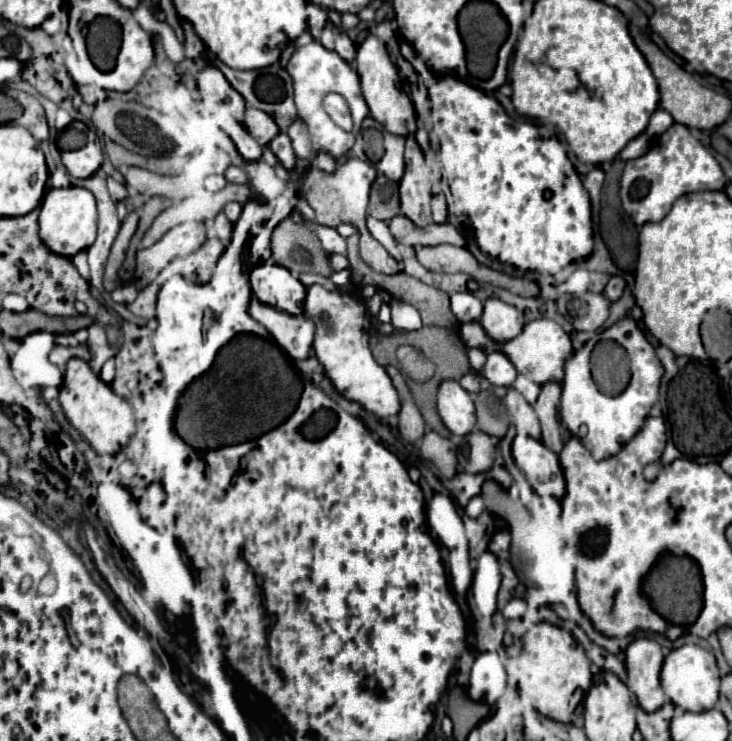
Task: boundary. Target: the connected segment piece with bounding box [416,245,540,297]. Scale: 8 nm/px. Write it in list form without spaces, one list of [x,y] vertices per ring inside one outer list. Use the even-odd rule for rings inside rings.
[[[436,245],[436,247],[420,247],[416,249],[418,261],[434,273],[466,273],[474,277],[478,283],[490,283],[494,287],[508,289],[510,293],[530,297],[530,295],[540,295],[538,285],[526,281],[526,279],[516,279],[498,271],[492,271],[488,267],[482,267],[474,255],[464,249],[464,247],[454,247],[454,245]]]

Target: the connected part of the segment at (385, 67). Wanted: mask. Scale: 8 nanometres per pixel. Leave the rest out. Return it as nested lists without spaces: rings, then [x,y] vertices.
[[[368,35],[366,41],[358,47],[356,53],[356,71],[360,75],[360,83],[362,83],[362,93],[364,99],[370,107],[370,115],[382,123],[386,127],[386,131],[394,133],[394,135],[402,135],[408,137],[416,131],[416,113],[414,113],[414,105],[408,97],[406,91],[402,91],[400,87],[400,79],[398,79],[398,71],[394,67],[394,63],[390,61],[390,55],[384,47],[384,43],[374,37]]]

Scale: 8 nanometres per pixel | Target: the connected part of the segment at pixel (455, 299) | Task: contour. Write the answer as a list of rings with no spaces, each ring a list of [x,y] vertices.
[[[468,291],[450,295],[450,307],[452,307],[452,313],[456,315],[458,323],[478,321],[482,315],[482,301]]]

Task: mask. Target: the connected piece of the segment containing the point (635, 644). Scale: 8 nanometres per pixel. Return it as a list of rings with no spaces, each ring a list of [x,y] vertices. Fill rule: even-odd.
[[[640,637],[632,641],[624,651],[624,665],[628,679],[626,683],[636,695],[640,709],[656,711],[666,701],[664,689],[660,685],[660,667],[664,661],[664,651],[654,639]]]

